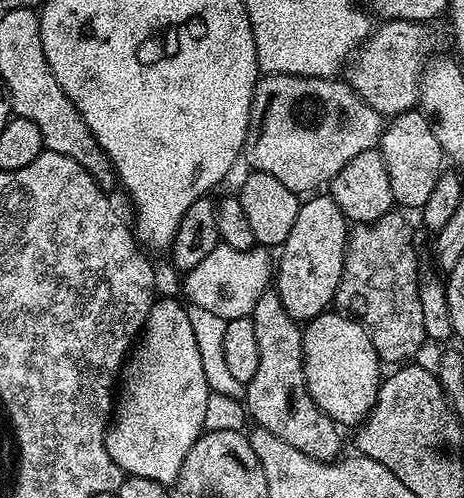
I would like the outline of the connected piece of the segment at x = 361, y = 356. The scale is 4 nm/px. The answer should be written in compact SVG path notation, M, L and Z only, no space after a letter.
M328 309L315 319L306 320L302 333L304 381L313 401L339 425L362 423L377 401L381 382L381 374L379 375L381 360L377 349L373 349L373 341L369 337L369 333L356 319L352 319L351 316L342 314L335 309Z

